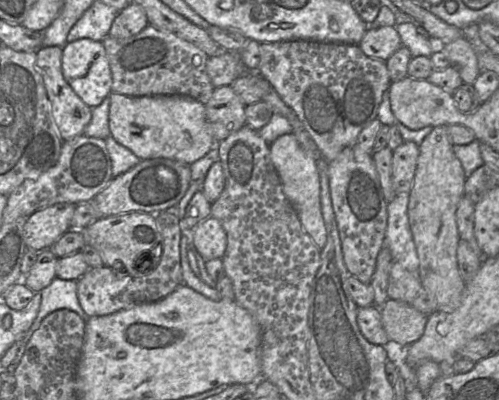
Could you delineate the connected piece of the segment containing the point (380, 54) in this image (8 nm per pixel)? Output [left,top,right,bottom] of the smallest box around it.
[358,26,402,62]

